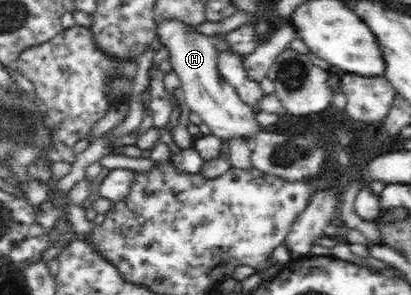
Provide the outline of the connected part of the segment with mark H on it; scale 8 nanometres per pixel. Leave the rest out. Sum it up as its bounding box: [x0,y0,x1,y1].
[156,16,263,144]

